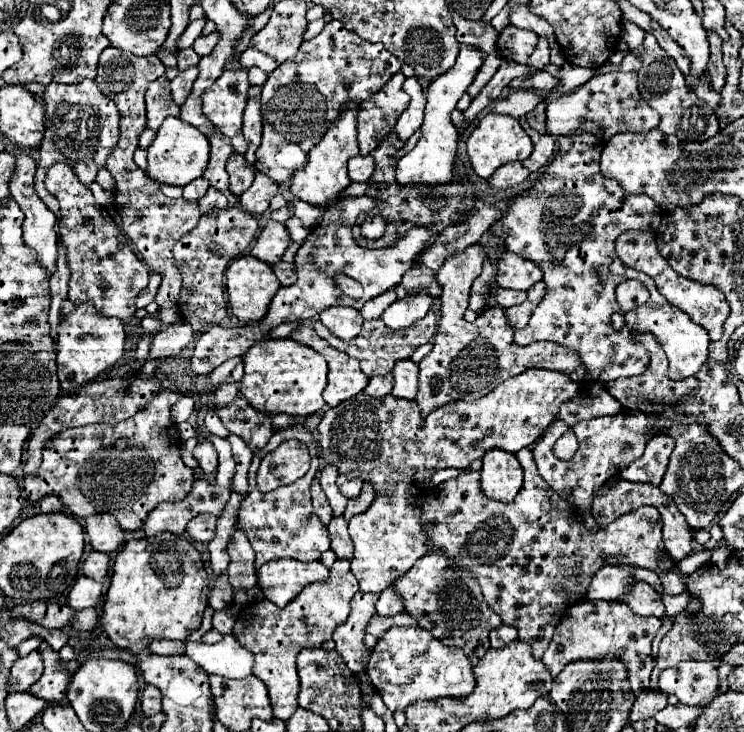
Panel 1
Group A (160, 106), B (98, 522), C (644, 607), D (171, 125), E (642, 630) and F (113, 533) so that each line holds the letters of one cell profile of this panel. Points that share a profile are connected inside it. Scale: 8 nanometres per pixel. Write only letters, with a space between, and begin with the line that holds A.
A
B F
C
D
E

